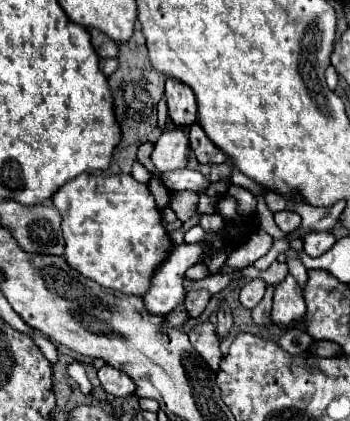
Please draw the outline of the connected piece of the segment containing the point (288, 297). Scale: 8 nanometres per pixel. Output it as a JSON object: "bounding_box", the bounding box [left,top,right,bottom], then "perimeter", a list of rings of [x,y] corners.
{"bounding_box":[271,275,307,327],"perimeter":[[[287,275],[283,281],[275,285],[273,311],[271,311],[273,323],[281,327],[291,327],[305,315],[305,309],[307,309],[305,299],[299,285],[295,285],[295,277]]]}

